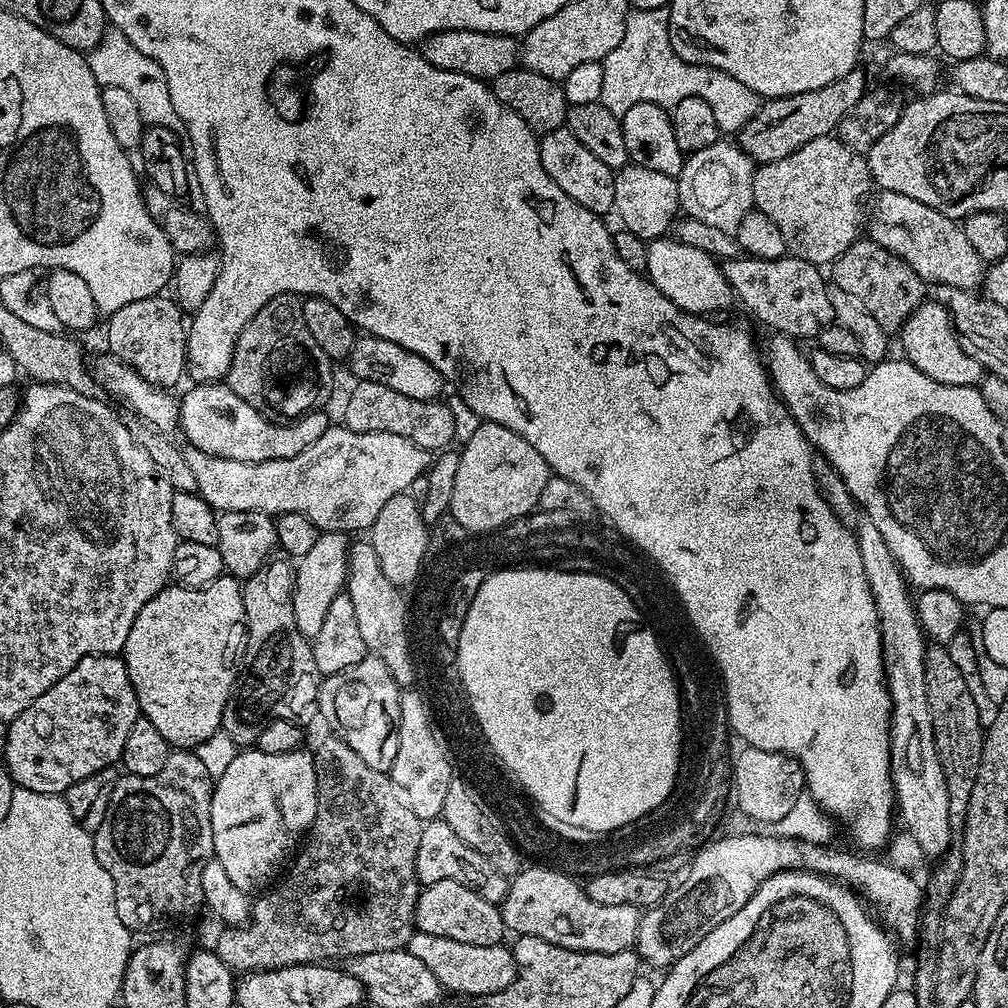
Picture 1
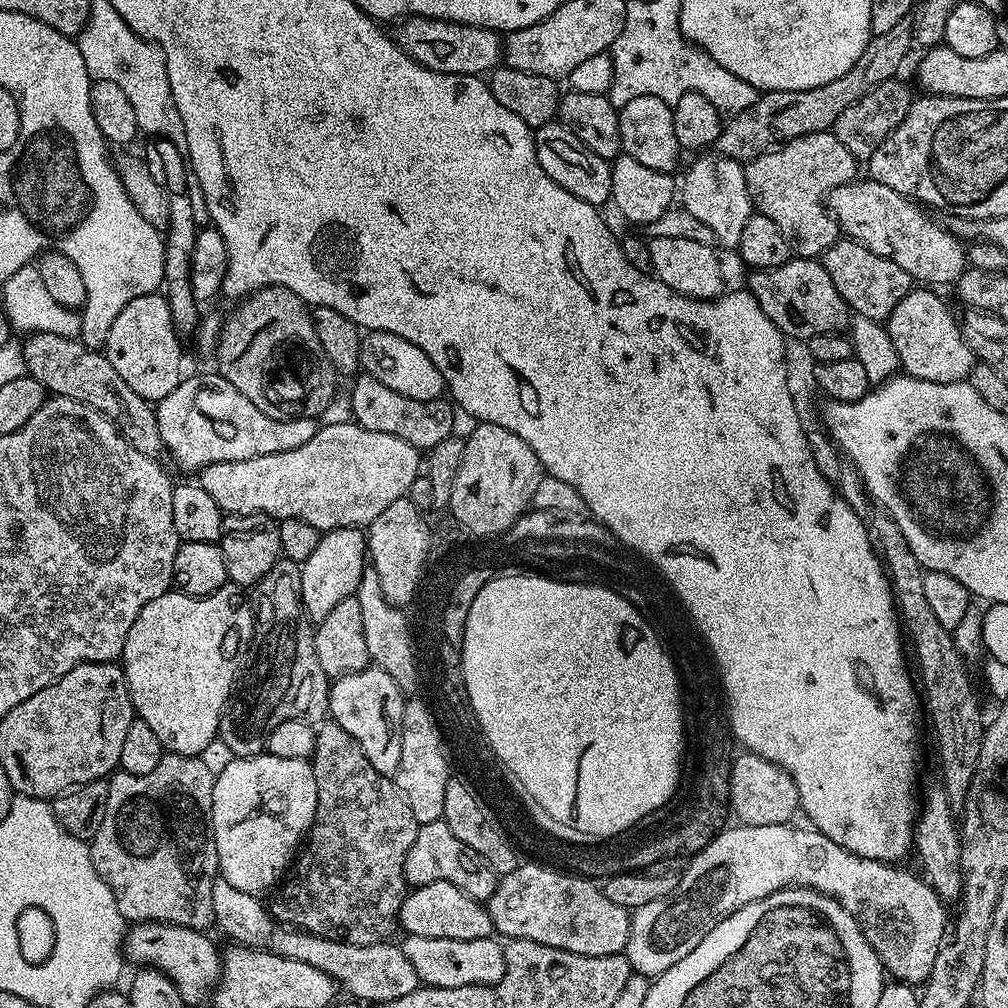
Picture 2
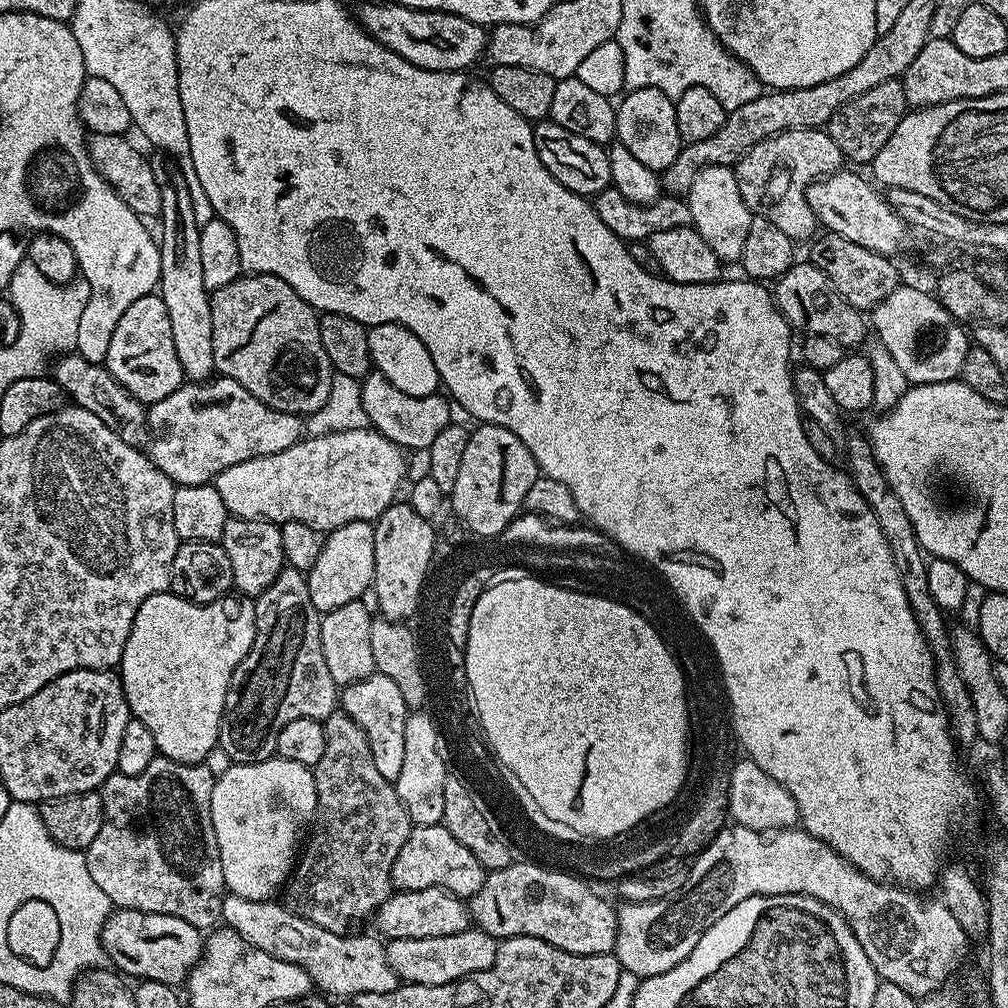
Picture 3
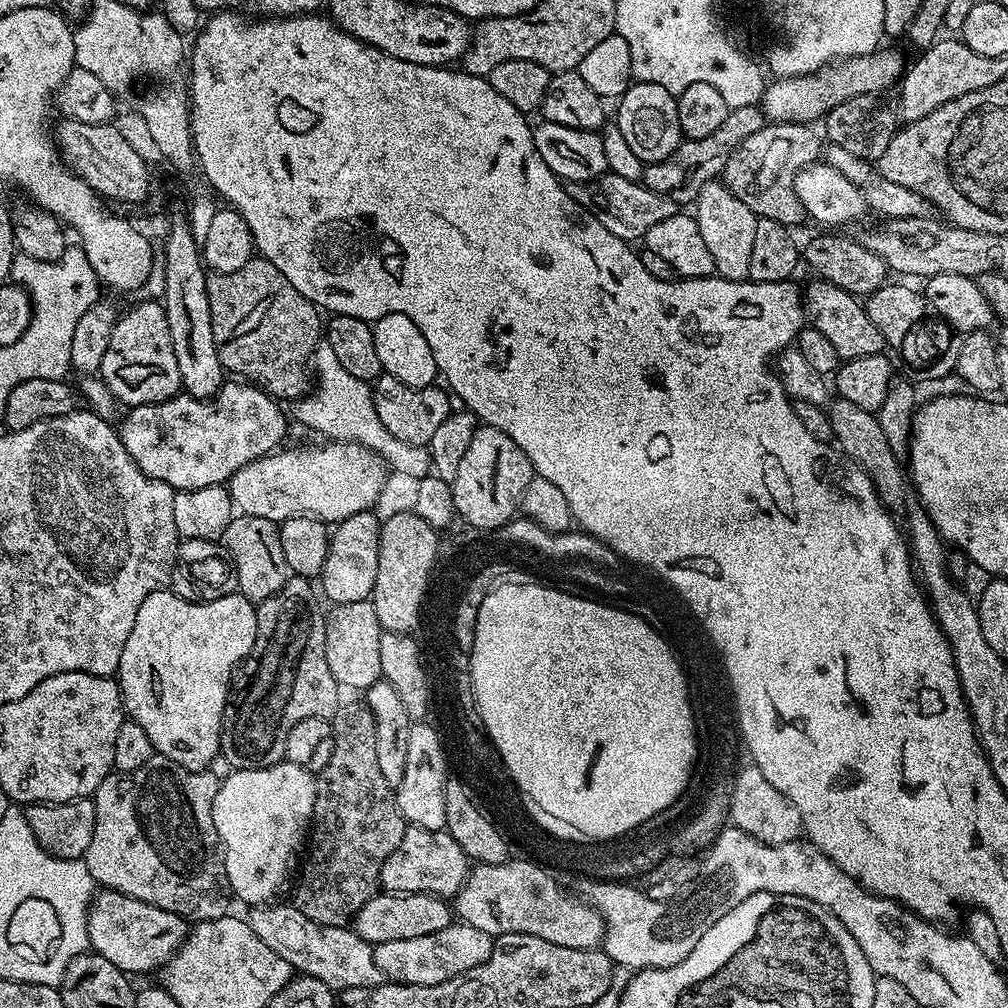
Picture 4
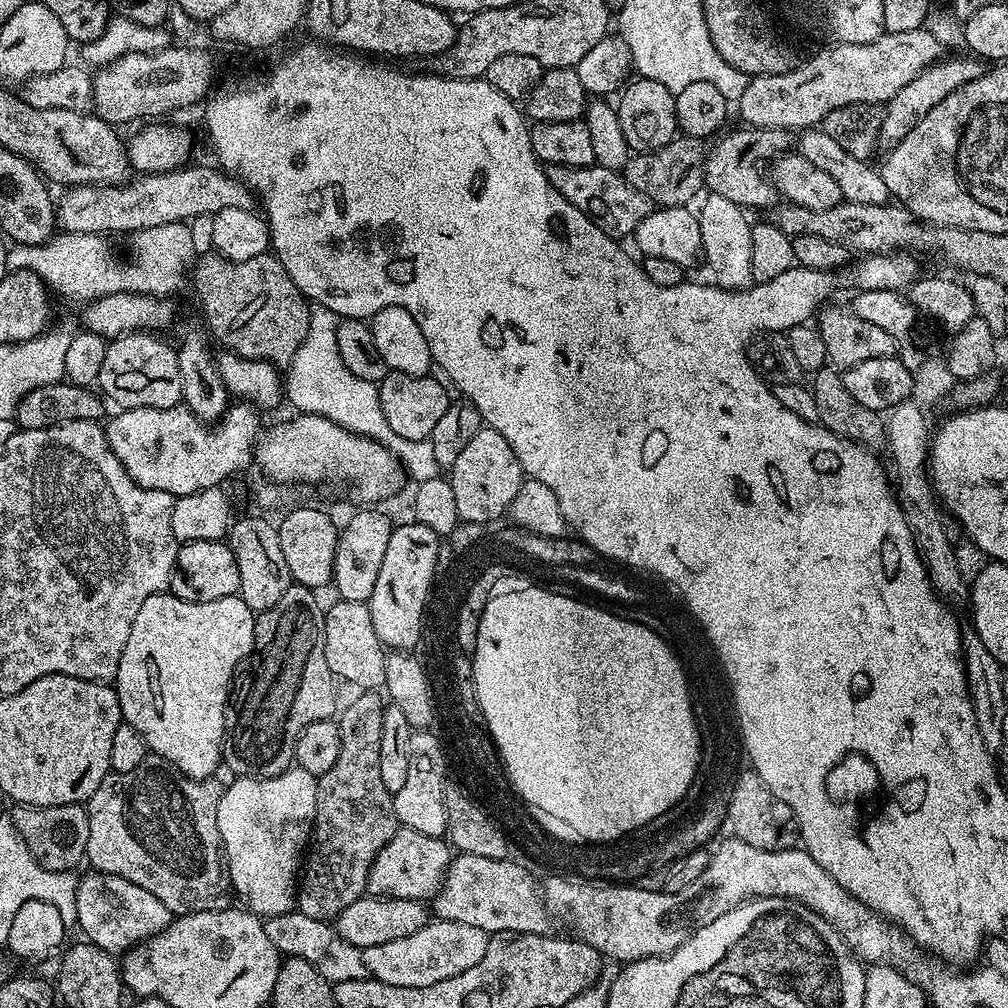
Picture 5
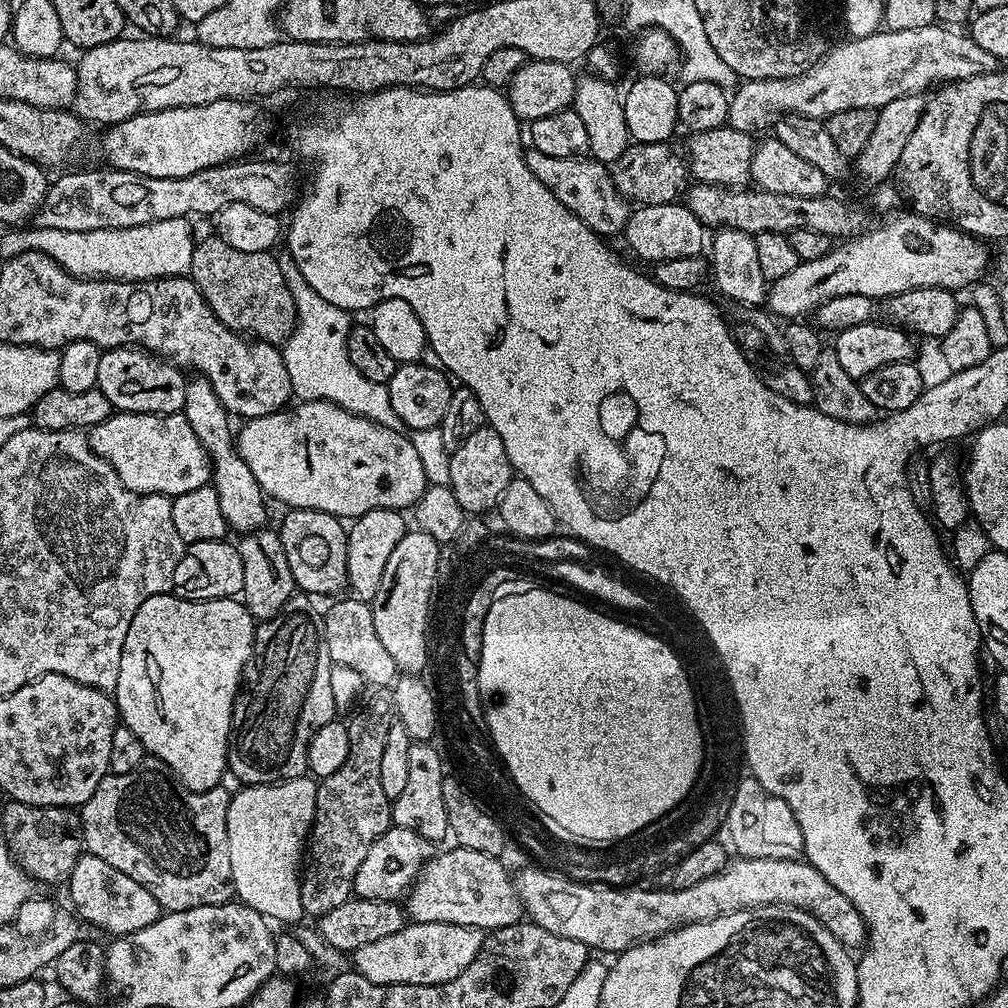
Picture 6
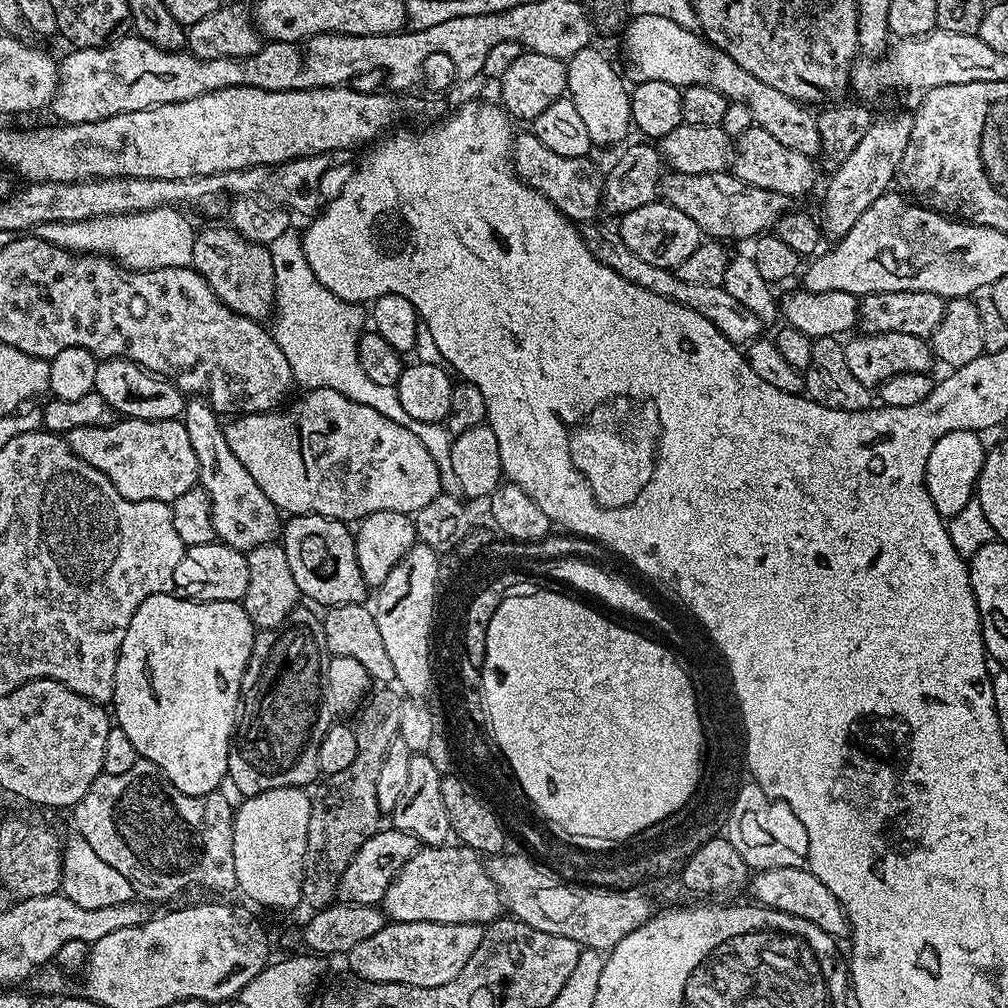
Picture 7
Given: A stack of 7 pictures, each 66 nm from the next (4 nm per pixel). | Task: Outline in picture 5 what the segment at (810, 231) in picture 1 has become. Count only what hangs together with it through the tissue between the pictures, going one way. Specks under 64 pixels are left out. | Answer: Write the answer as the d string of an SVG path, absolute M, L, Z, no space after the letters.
M740 126L737 132L723 136L719 137L720 145L713 152L711 149L707 153L704 162L704 182L707 191L711 194L722 194L722 198L730 198L730 202L745 210L771 209L777 203L778 191L768 171L777 156L789 151L789 129Z

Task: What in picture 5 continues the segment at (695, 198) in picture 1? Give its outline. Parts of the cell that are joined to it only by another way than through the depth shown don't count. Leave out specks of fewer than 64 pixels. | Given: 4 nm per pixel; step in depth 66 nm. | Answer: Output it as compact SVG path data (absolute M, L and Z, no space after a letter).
M708 194L703 200L704 205L698 208L704 247L702 260L712 271L711 279L719 287L729 288L732 292L752 287L754 266L750 264L750 234L753 221L748 220L749 213L730 202L730 198L722 198L722 194Z

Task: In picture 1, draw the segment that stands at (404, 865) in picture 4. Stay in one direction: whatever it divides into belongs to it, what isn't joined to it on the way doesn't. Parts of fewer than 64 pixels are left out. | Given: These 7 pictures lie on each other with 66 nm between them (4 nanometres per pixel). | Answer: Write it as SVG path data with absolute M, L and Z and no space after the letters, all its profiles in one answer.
M443 818L430 820L424 824L422 839L418 841L416 879L421 885L447 880L462 882L462 886L470 886L491 904L499 904L503 900L505 894L508 893L510 883L509 877L494 870L494 866L490 866L490 862L486 862L486 858L482 858L478 850L466 846L466 842L462 842L462 838L458 838L458 834L454 834L454 830L446 826Z

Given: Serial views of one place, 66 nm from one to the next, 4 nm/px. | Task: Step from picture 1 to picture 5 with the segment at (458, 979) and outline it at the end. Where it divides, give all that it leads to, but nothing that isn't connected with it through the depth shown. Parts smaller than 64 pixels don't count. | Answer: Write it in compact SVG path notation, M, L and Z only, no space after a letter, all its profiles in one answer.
M432 918L415 934L363 949L366 970L372 979L390 982L390 986L434 986L434 982L446 982L446 978L454 978L454 974L462 974L462 970L475 966L486 955L489 935L467 922Z

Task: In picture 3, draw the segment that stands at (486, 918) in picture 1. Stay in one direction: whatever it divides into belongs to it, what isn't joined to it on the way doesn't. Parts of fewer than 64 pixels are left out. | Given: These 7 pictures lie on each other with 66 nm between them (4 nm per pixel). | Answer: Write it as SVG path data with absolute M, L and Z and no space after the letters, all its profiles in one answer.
M444 888L426 890L393 891L376 911L375 931L385 941L398 938L442 938L442 934L458 934L470 926L470 908L461 897L450 894Z

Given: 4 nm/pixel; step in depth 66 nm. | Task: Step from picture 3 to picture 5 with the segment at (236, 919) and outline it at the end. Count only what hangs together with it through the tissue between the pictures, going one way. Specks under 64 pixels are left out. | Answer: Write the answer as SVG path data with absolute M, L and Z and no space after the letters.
M293 910L286 914L267 917L264 920L264 929L266 938L274 942L280 953L285 957L297 956L310 962L310 966L314 966L314 970L318 970L318 974L322 974L322 978L326 978L332 984L350 982L354 978L368 975L363 951L346 942L346 938L338 935L335 927L327 920L310 918L298 910Z

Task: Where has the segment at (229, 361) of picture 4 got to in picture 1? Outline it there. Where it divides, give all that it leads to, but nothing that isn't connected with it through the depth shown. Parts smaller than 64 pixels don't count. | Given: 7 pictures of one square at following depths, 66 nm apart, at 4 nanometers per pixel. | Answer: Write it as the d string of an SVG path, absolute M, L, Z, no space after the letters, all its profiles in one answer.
M295 294L275 296L238 334L238 342L234 346L234 358L230 362L230 370L226 383L242 402L250 402L254 410L262 413L267 420L291 422L308 412L318 412L325 407L324 403L332 396L332 368L334 362L326 354L322 354L322 346L314 342L314 334L306 330L306 318L302 318L302 300Z

